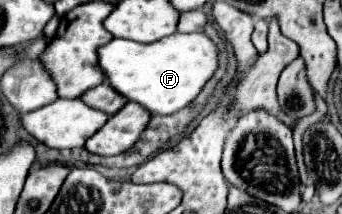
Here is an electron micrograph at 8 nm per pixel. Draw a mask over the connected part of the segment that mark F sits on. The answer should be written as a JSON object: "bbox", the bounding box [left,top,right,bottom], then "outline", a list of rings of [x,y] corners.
{"bbox":[97,34,217,114],"outline":[[[171,34],[151,44],[113,38],[97,52],[105,82],[129,102],[143,104],[151,114],[173,114],[185,108],[217,66],[215,44],[205,34]]]}

